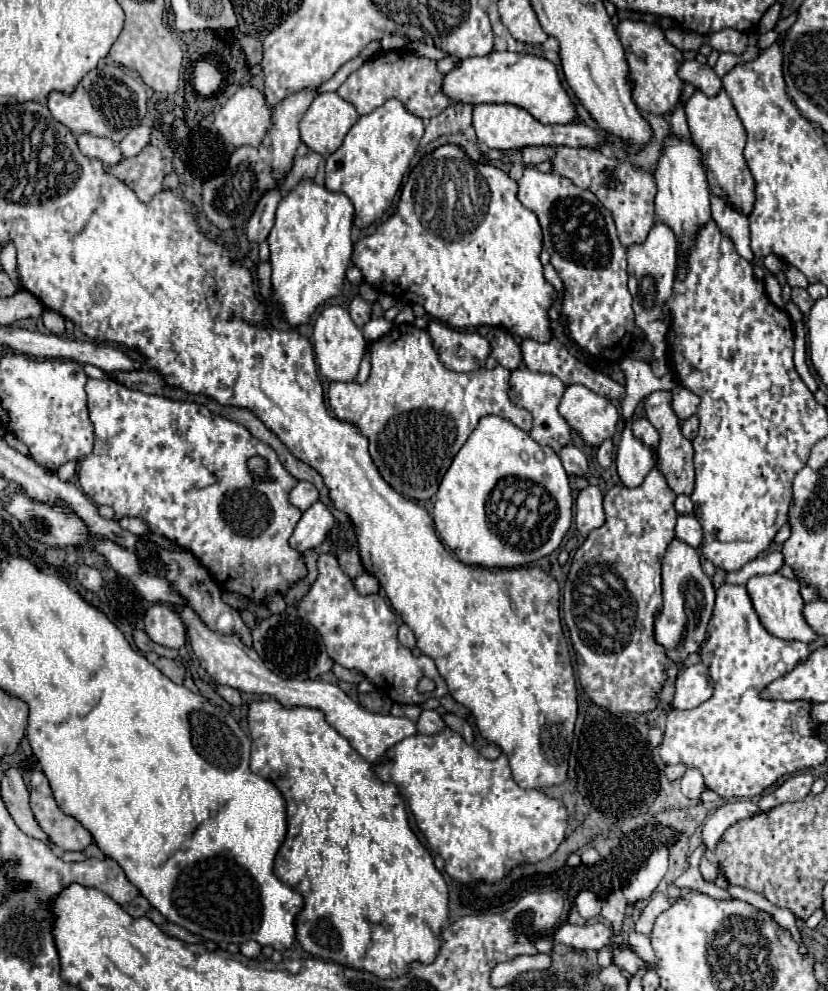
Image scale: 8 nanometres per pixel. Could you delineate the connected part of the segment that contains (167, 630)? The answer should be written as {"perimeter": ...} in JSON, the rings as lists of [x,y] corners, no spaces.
{"perimeter":[[[154,603],[144,615],[146,635],[168,649],[180,649],[186,643],[186,631],[172,607],[166,603]]]}

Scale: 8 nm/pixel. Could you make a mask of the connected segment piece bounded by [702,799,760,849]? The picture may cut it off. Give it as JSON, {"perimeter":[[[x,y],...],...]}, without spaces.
{"perimeter":[[[736,799],[736,801],[726,801],[720,805],[704,823],[702,827],[702,841],[708,849],[714,849],[716,843],[720,841],[722,833],[736,821],[752,817],[760,813],[758,805],[752,799]]]}

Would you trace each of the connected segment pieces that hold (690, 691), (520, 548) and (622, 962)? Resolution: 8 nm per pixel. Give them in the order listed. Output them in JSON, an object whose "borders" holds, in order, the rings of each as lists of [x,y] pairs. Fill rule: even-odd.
{"borders":[[[[696,663],[684,669],[676,681],[676,695],[672,701],[674,709],[694,709],[712,697],[712,681],[708,667]]],[[[482,417],[440,481],[432,513],[438,537],[468,565],[520,567],[538,561],[554,553],[570,529],[572,491],[568,483],[560,457],[550,447],[538,445],[526,431],[502,417]],[[520,489],[540,499],[544,497],[544,511],[540,511],[536,533],[522,535],[506,521],[506,509]]],[[[616,949],[612,959],[614,959],[614,963],[616,963],[617,966],[624,967],[626,971],[630,971],[633,975],[638,971],[638,969],[642,969],[642,967],[650,969],[650,963],[642,961],[638,955],[627,949]]]]}

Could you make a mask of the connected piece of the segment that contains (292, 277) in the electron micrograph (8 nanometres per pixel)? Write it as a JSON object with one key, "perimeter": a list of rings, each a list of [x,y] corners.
{"perimeter":[[[300,179],[300,183],[280,201],[268,243],[272,295],[288,323],[306,323],[320,303],[342,291],[344,275],[354,251],[352,227],[352,201],[344,193],[328,191],[312,179]]]}

